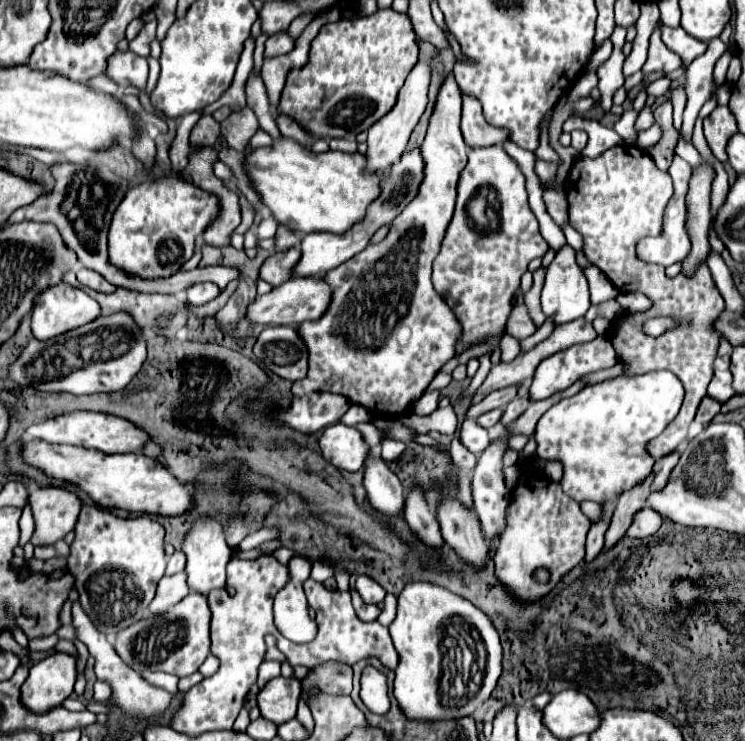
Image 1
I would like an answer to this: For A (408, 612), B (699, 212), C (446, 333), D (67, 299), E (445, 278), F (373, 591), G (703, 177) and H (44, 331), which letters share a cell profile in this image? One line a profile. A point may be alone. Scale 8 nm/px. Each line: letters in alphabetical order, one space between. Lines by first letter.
A
B G
C
D H
E
F

